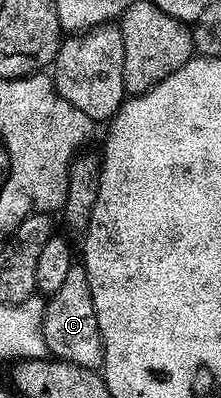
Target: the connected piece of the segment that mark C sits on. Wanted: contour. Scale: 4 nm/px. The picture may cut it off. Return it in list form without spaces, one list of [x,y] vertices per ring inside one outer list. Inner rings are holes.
[[[71,264],[60,291],[53,293],[45,302],[43,335],[49,352],[57,360],[101,370],[102,336],[100,327],[96,323],[96,307],[92,307],[92,287],[88,287],[85,265]]]

